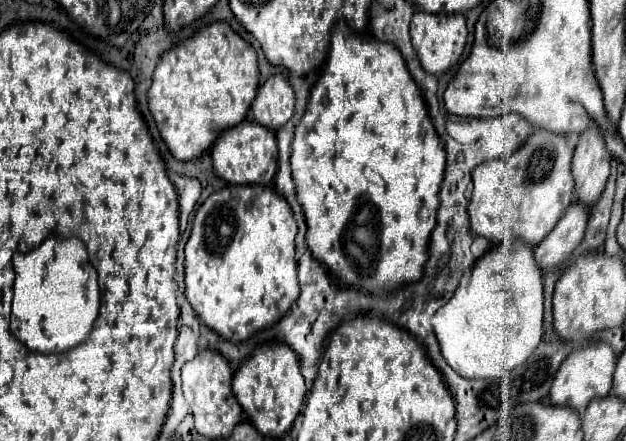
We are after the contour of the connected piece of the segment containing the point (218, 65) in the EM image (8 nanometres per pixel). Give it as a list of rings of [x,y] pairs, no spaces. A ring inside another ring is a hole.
[[[215,22],[161,56],[149,88],[149,110],[169,152],[187,162],[209,150],[225,128],[245,120],[257,88],[255,50],[229,24]]]

